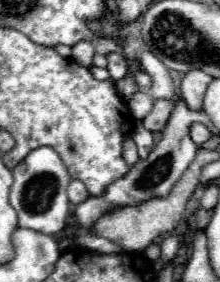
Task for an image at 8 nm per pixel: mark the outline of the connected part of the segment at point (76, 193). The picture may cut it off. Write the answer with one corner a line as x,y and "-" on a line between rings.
71,180
69,188
67,188
67,194
69,194
69,200
71,200
73,204
81,204
83,200
89,198
89,192
87,192
85,184
79,182
79,180

